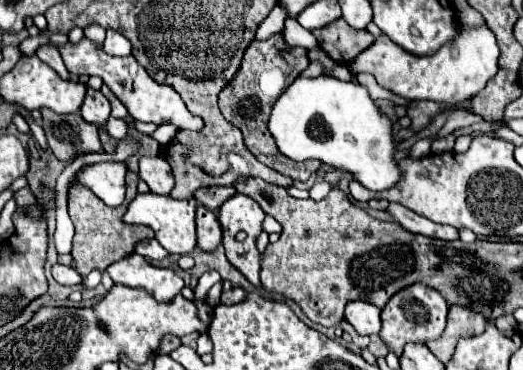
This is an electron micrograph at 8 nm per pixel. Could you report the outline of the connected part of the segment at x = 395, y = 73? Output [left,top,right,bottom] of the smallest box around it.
[348,26,498,106]

